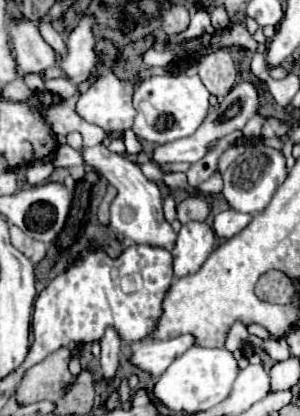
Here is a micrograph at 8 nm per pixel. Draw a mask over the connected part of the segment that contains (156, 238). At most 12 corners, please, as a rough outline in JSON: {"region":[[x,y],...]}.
{"region":[[86,148],[84,162],[118,190],[110,228],[170,252],[162,194],[134,162]]}

